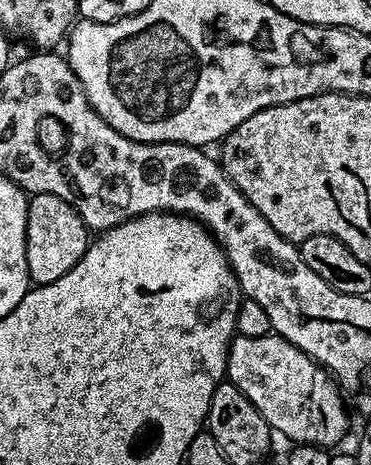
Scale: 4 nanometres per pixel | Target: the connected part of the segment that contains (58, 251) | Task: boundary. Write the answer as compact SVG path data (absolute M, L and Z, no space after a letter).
M37 192L28 199L25 262L29 262L32 285L57 282L57 278L69 274L69 270L73 270L73 266L81 262L88 243L89 230L81 214L77 214L77 210L73 210L73 206L65 202L65 198L57 198L57 194Z

